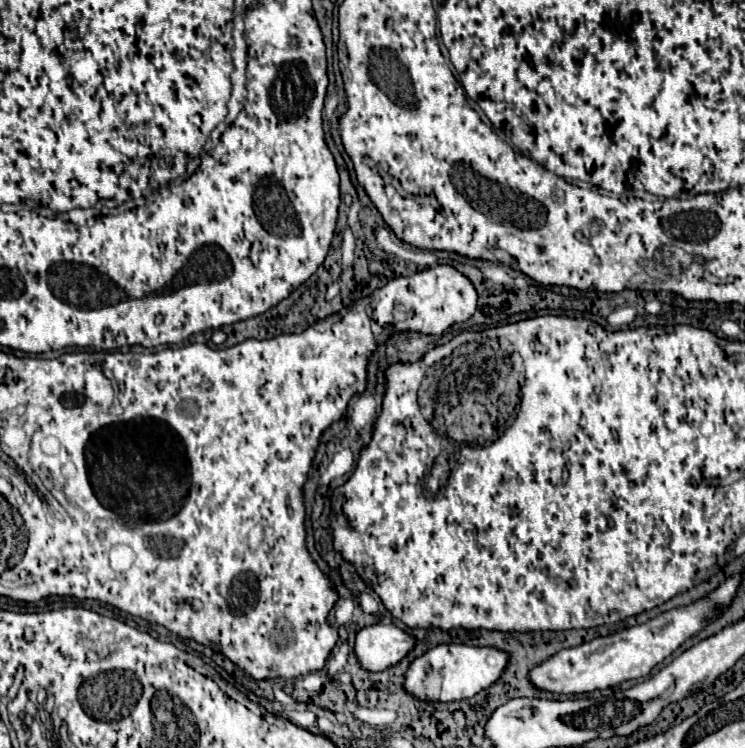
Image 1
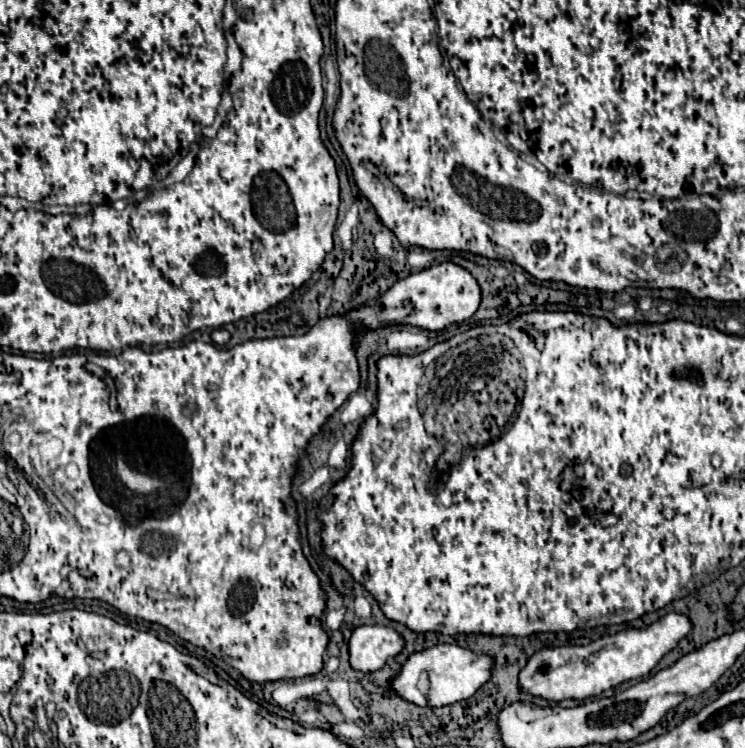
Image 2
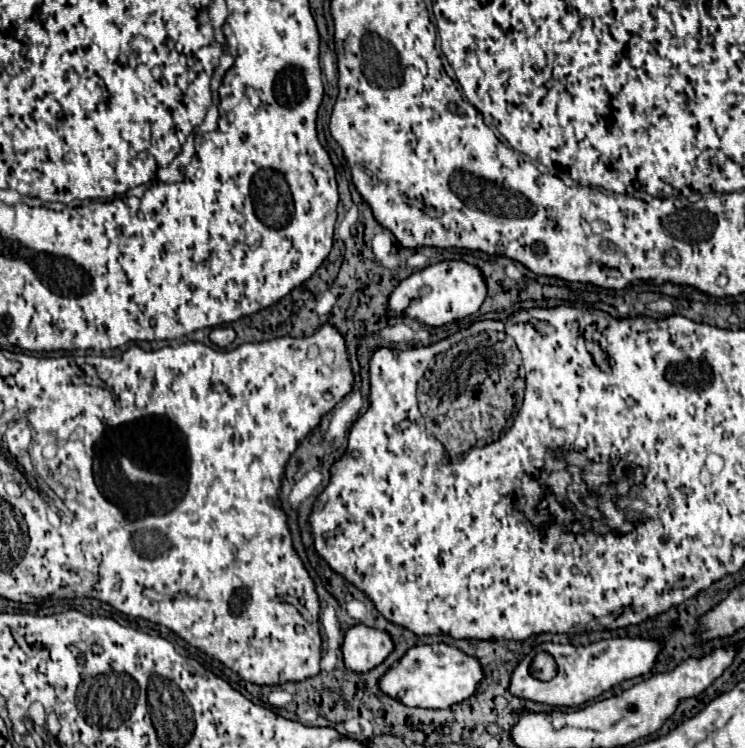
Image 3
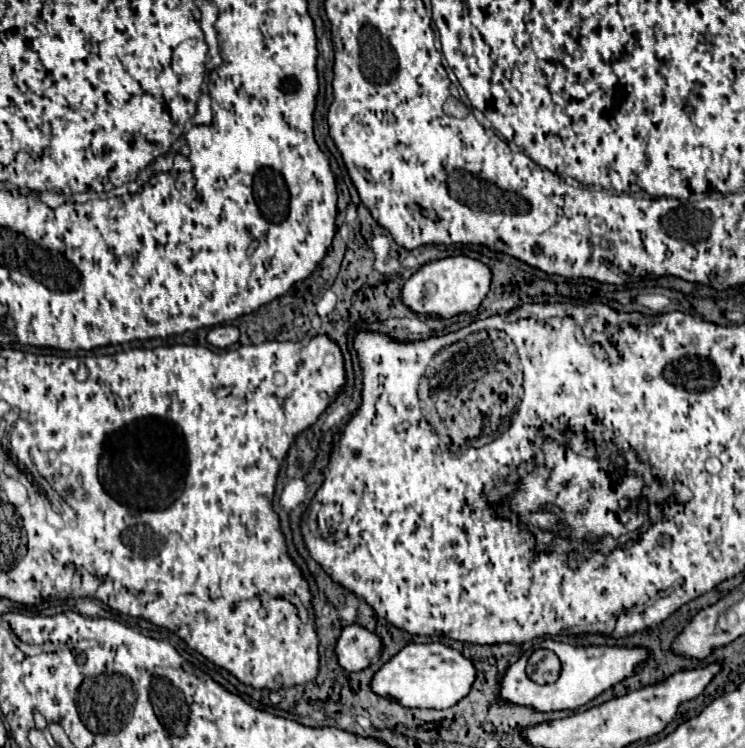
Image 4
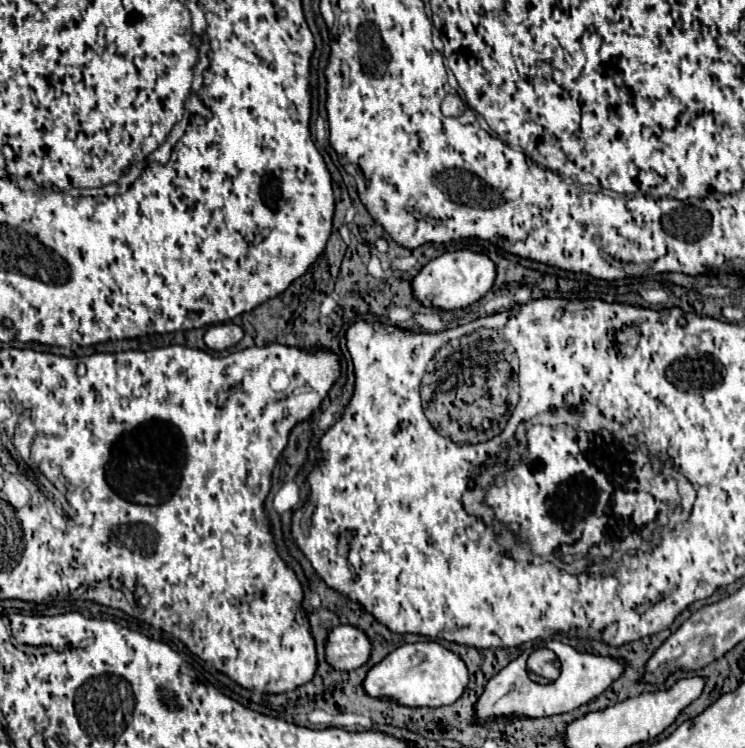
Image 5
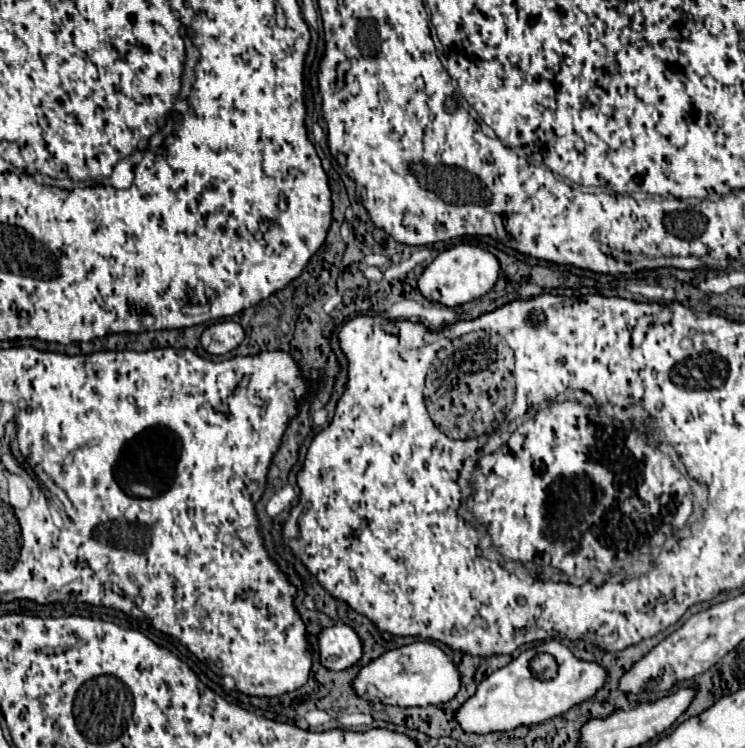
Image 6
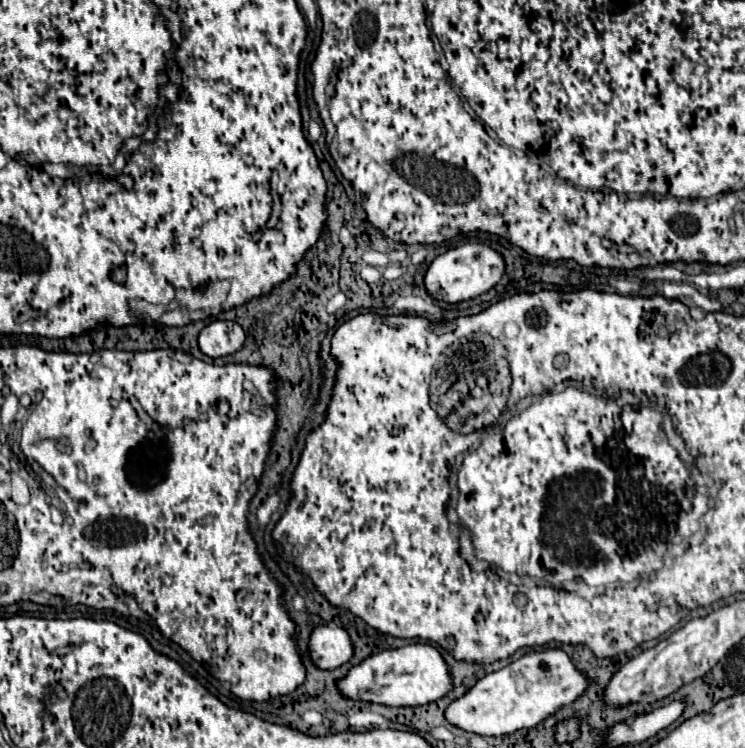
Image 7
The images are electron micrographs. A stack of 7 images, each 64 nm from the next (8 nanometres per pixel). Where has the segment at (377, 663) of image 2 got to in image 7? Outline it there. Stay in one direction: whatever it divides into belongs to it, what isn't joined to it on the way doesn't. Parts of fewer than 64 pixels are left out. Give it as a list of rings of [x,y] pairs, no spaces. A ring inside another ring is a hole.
[[[318,626],[310,636],[310,654],[322,670],[334,670],[354,656],[354,642],[340,626]]]

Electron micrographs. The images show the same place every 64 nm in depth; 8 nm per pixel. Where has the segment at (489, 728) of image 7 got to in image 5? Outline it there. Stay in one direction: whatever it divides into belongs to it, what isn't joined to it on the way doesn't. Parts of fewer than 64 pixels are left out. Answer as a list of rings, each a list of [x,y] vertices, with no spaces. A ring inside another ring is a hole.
[[[544,640],[544,646],[550,648],[552,652],[556,652],[556,656],[560,658],[560,662],[562,662],[560,678],[552,684],[546,684],[546,686],[540,686],[540,684],[532,682],[526,674],[526,658],[528,658],[530,650],[522,652],[516,660],[512,660],[504,670],[500,670],[486,684],[486,690],[480,696],[480,704],[476,704],[478,722],[492,720],[496,716],[540,718],[540,716],[572,712],[578,706],[582,706],[582,704],[590,702],[592,698],[600,696],[628,668],[628,662],[622,660],[622,658],[600,656],[600,654],[592,654],[592,652],[578,652],[570,644],[562,644],[558,640]]]

